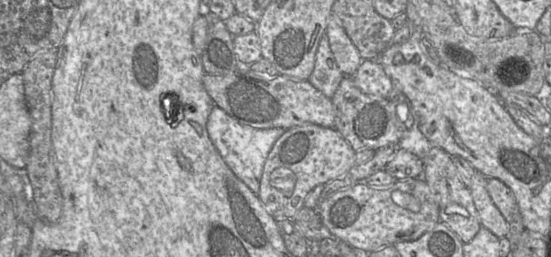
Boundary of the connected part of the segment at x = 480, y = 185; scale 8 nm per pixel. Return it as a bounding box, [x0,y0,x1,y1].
[467,171,509,238]

